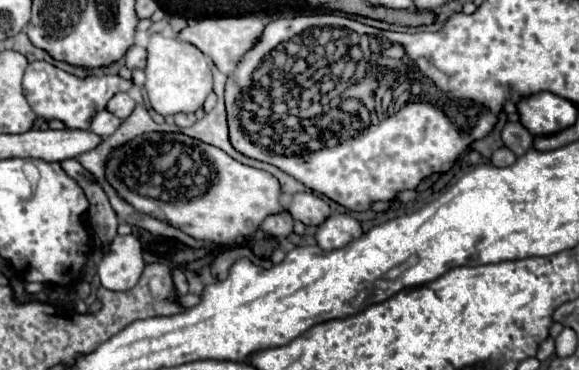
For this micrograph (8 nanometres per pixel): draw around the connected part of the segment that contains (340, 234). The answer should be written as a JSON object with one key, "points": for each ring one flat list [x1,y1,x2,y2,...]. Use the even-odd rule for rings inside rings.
{"points":[[330,215,316,231,316,241,320,249,342,249,346,241,354,241,354,237,362,237,362,227,360,223,346,215]]}

